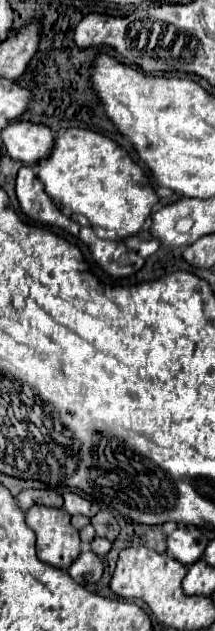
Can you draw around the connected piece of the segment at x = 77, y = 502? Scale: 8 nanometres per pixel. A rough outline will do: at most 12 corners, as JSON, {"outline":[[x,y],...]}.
{"outline":[[66,491],[64,509],[70,515],[94,517],[100,507],[78,493]]}

